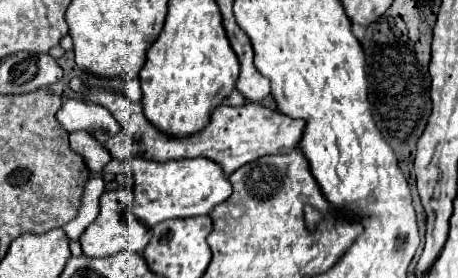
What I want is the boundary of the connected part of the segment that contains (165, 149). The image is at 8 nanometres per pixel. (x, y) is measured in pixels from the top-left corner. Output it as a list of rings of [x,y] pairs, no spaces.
[[[79,79],[71,81],[71,89],[75,93],[83,93],[85,99],[95,101],[103,107],[107,107],[121,123],[123,133],[117,137],[109,137],[101,131],[93,131],[93,135],[109,149],[111,157],[117,159],[135,159],[135,157],[145,157],[151,161],[173,161],[173,159],[191,159],[191,157],[207,157],[211,161],[217,161],[227,175],[243,167],[245,163],[251,163],[263,155],[283,155],[295,149],[303,137],[305,131],[305,121],[301,119],[291,119],[283,113],[271,111],[259,103],[245,103],[241,107],[231,107],[231,105],[221,105],[211,113],[211,121],[205,129],[183,137],[167,137],[165,133],[157,131],[143,115],[141,103],[131,103],[125,95],[121,93],[111,93],[105,89],[85,89]]]

